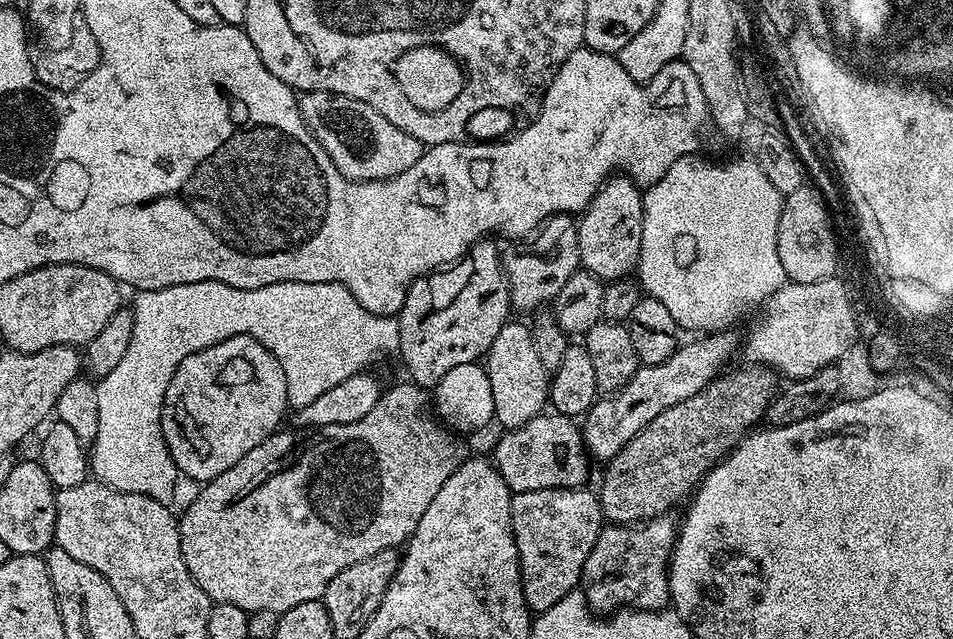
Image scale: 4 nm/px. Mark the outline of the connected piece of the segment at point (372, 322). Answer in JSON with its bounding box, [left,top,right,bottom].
[90,282,400,505]

